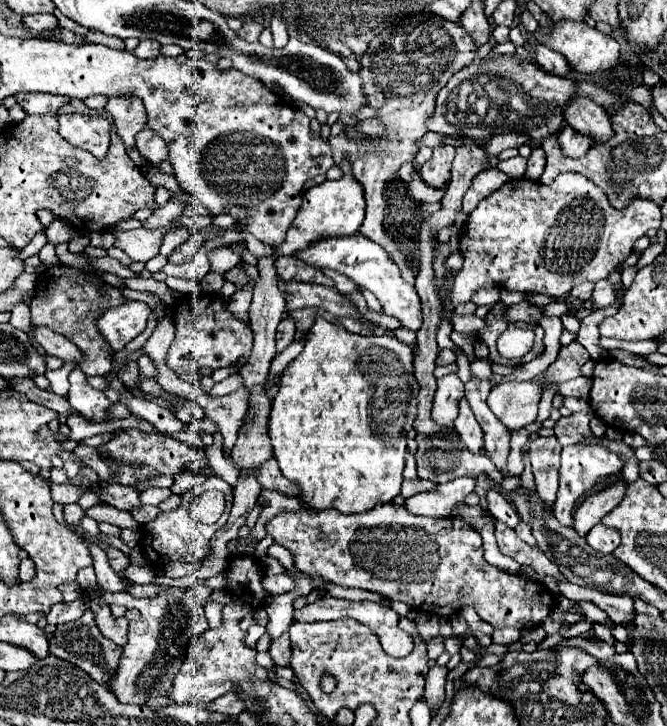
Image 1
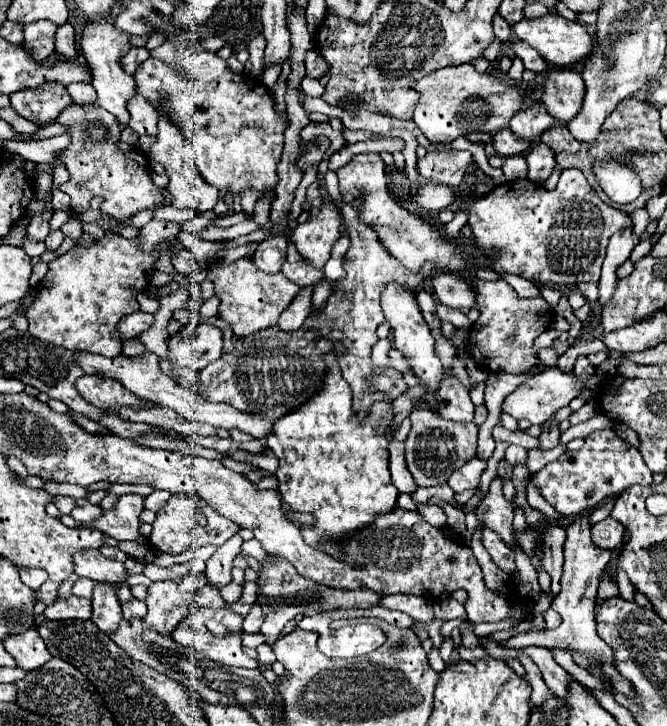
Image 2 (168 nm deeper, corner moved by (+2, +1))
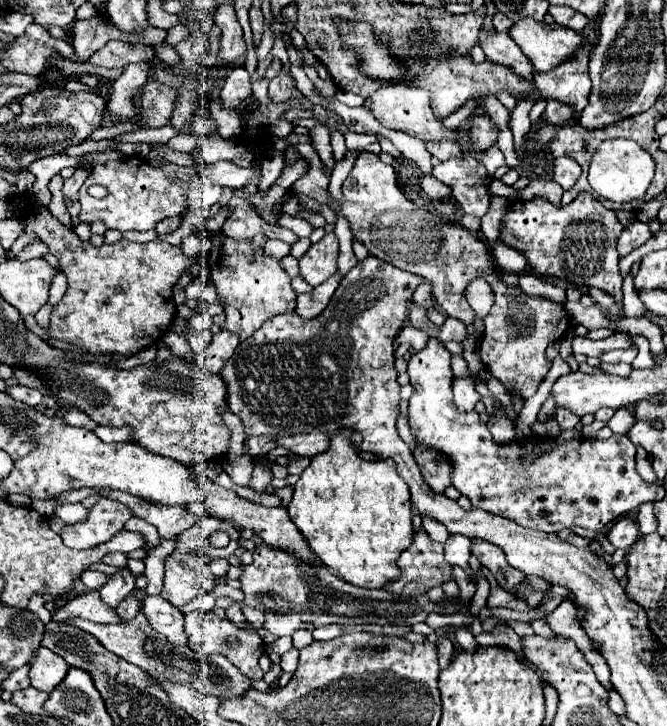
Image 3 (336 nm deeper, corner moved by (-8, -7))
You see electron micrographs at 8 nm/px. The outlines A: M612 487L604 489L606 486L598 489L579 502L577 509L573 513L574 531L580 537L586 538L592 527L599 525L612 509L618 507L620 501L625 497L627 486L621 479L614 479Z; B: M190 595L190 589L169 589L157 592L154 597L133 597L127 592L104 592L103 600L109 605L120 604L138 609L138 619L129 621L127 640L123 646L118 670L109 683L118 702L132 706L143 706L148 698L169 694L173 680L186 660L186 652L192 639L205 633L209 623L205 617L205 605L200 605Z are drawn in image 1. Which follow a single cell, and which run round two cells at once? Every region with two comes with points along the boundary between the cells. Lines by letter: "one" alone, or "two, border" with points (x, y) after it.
A: one
B: one

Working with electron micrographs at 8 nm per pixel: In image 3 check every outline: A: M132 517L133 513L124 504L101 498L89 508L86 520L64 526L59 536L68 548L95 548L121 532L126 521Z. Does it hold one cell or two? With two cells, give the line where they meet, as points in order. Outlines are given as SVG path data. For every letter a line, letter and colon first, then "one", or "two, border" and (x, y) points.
A: one

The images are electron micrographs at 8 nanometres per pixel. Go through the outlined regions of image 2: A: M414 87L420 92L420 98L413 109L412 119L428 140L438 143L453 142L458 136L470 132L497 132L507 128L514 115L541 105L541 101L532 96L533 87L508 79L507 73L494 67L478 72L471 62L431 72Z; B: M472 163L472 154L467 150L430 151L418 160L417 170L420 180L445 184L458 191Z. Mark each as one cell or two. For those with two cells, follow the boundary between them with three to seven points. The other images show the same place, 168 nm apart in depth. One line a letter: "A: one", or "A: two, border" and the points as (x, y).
A: one
B: one

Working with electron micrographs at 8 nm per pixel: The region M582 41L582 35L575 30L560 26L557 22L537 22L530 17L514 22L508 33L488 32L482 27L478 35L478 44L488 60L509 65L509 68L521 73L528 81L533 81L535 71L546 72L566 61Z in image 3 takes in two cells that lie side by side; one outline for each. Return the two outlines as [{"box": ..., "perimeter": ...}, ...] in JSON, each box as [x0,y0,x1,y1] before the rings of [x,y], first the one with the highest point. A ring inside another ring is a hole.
[{"box":[508,17,583,72],"perimeter":[[[530,17],[514,22],[508,36],[537,72],[546,72],[566,61],[583,41],[582,35],[575,30],[557,22],[537,22]]]},{"box":[478,27,535,81],"perimeter":[[[482,27],[478,35],[478,44],[488,60],[509,65],[509,68],[521,73],[528,81],[533,81],[535,71],[530,60],[527,60],[526,55],[523,55],[508,33],[488,32]]]}]

